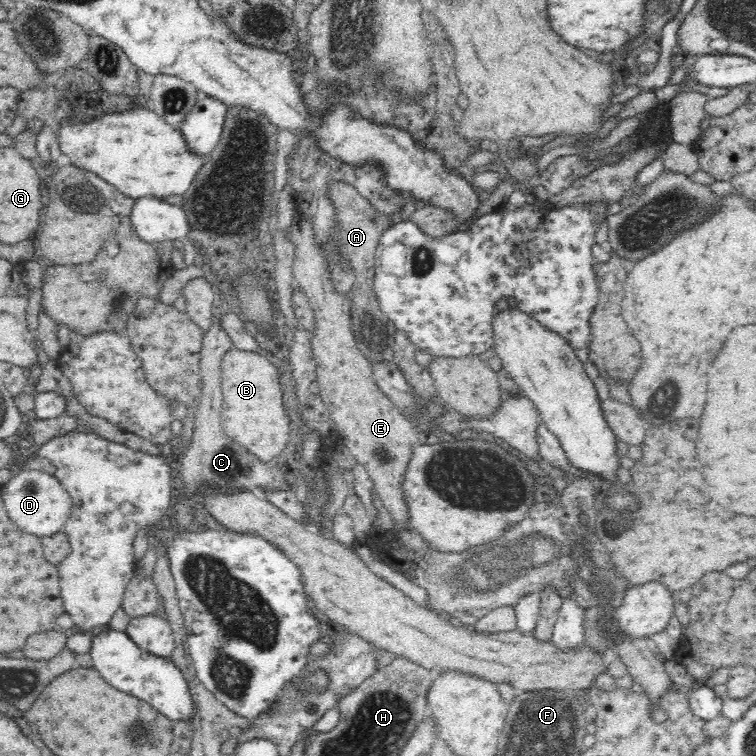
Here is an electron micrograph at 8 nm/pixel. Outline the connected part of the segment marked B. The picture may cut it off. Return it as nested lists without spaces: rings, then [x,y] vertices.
[[[230,350],[222,358],[222,392],[226,408],[222,412],[222,426],[226,434],[264,462],[280,456],[290,440],[290,434],[280,426],[284,424],[286,412],[278,368],[266,356],[256,352]]]

